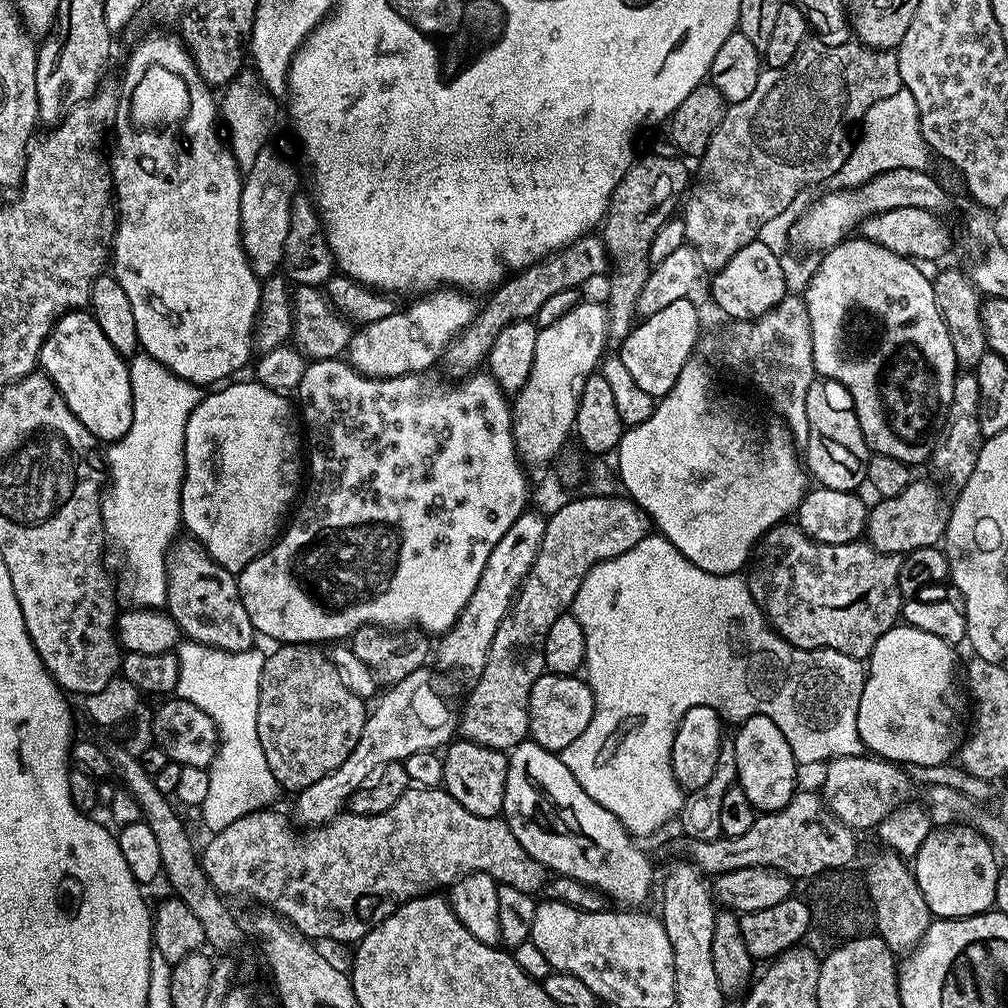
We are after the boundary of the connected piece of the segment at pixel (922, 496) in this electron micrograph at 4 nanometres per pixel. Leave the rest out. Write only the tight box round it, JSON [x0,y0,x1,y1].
[867,478,950,554]

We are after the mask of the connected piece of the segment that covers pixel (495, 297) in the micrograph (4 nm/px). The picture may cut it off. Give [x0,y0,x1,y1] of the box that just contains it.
[442,234,610,374]

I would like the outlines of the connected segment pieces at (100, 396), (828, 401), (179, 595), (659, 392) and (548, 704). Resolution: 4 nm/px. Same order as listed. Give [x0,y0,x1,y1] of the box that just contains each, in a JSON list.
[[38,310,134,442],[802,378,870,492],[168,539,254,652],[618,299,700,398],[528,674,594,754]]

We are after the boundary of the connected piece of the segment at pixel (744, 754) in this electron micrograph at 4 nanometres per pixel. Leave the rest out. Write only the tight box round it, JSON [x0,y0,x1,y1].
[734,715,796,813]

